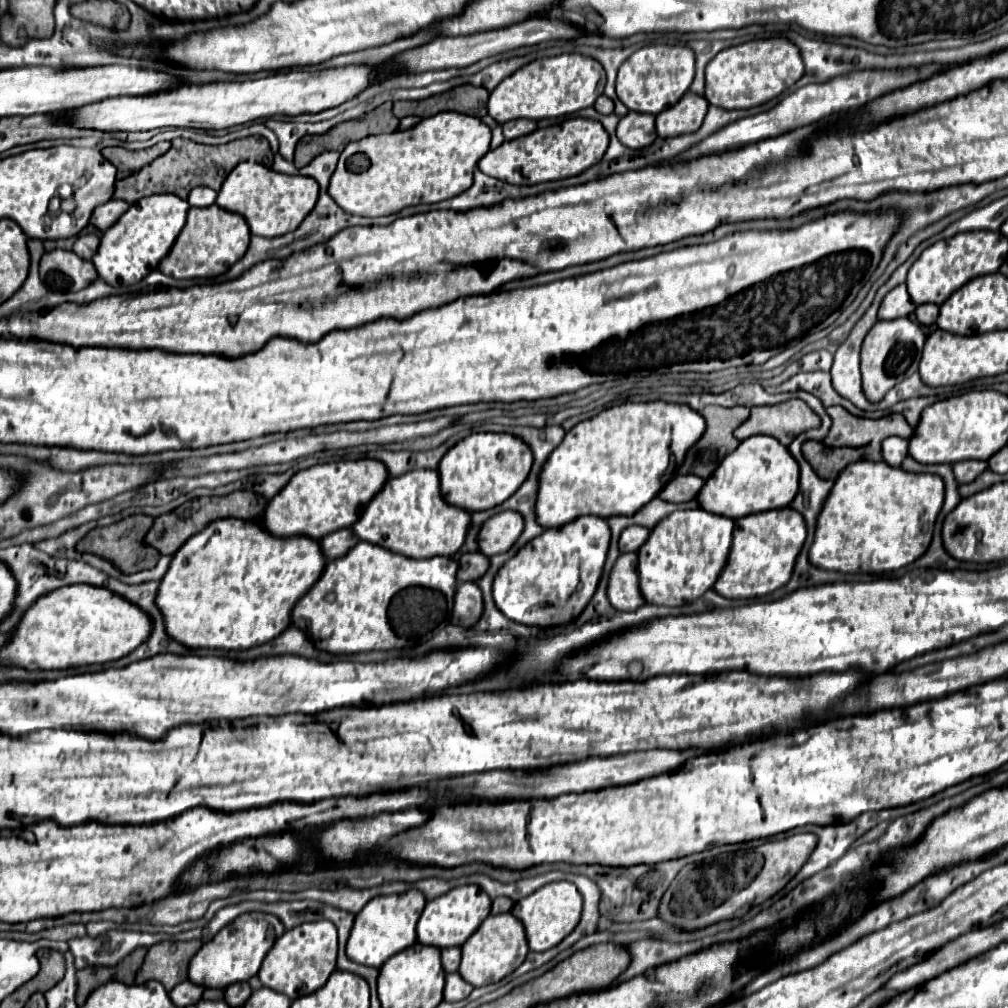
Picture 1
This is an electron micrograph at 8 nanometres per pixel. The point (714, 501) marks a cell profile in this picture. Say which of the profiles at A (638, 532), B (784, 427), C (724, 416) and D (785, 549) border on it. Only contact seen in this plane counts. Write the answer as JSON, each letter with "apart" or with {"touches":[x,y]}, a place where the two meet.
{"A":"apart","B":{"touches":[766,435]},"C":{"touches":[723,459]},"D":{"touches":[761,511]}}

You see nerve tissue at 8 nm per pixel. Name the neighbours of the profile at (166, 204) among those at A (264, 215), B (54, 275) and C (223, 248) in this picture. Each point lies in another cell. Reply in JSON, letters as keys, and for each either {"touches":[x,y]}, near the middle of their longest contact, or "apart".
{"A":"apart","B":{"touches":[94,268]},"C":{"touches":[176,238]}}

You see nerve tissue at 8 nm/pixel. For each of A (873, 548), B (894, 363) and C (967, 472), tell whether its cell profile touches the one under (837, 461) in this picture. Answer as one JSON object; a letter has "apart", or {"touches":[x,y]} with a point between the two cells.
{"A":{"touches":[846,466]},"B":"apart","C":"apart"}

